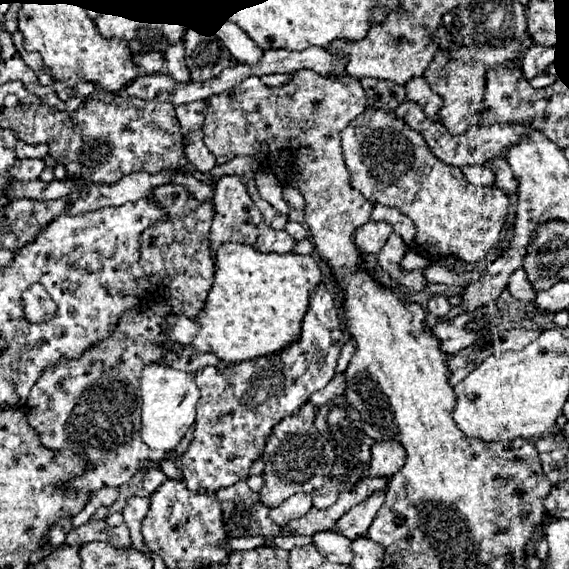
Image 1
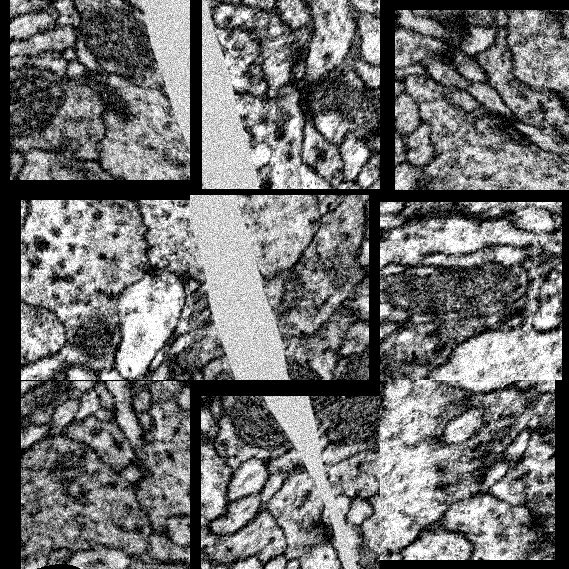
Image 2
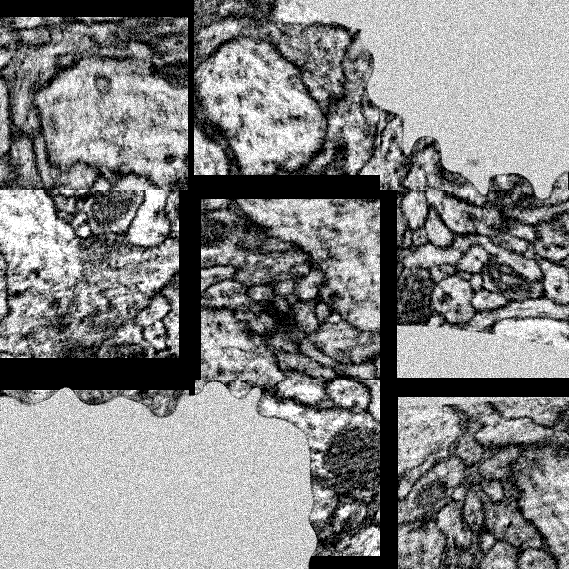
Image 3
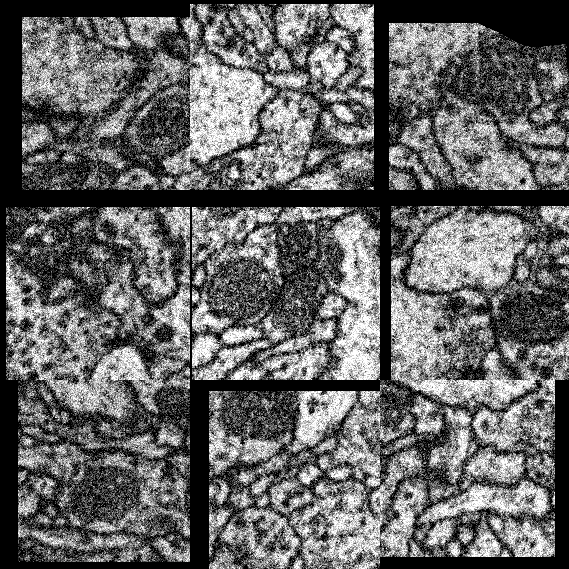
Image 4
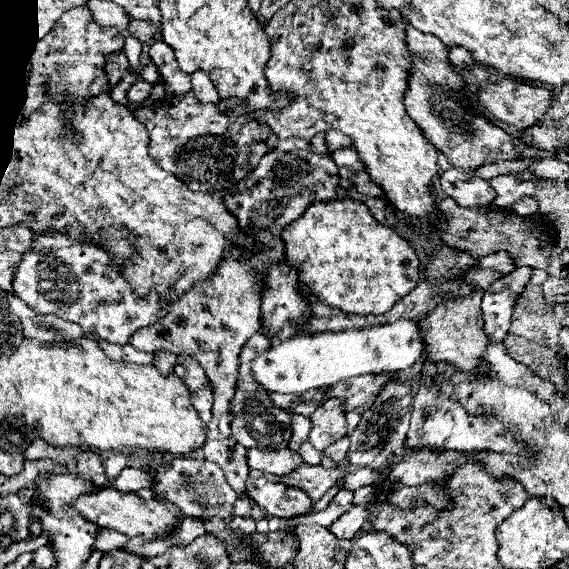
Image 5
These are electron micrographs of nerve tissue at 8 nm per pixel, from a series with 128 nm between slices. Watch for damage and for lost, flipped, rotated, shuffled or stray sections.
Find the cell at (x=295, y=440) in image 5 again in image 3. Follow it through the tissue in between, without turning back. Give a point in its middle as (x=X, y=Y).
(x=485, y=300)

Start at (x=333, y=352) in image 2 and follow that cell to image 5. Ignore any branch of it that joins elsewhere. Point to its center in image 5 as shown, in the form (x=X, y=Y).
(x=328, y=428)

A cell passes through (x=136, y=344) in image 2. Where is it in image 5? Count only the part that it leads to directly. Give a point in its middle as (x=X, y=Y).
(x=303, y=364)

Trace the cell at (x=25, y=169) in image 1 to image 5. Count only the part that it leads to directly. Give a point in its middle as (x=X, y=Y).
(x=139, y=93)

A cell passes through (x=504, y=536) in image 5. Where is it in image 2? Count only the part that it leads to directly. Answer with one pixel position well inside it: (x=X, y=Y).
(x=441, y=554)

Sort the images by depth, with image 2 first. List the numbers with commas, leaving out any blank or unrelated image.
2, 4, 1, 3, 5

